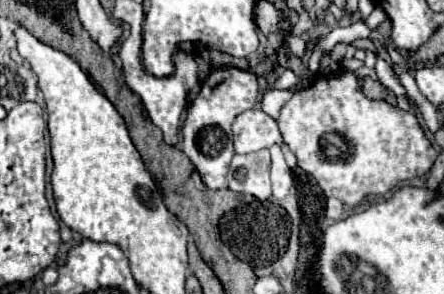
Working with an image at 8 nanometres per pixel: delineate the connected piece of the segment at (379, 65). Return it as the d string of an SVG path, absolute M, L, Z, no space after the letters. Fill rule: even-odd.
M378 58L376 60L376 76L378 76L378 80L388 88L388 90L392 90L396 96L406 96L406 90L404 90L404 86L402 84L398 84L398 80L394 78L394 74L392 74L392 70L390 70L390 64L384 60L384 58Z

